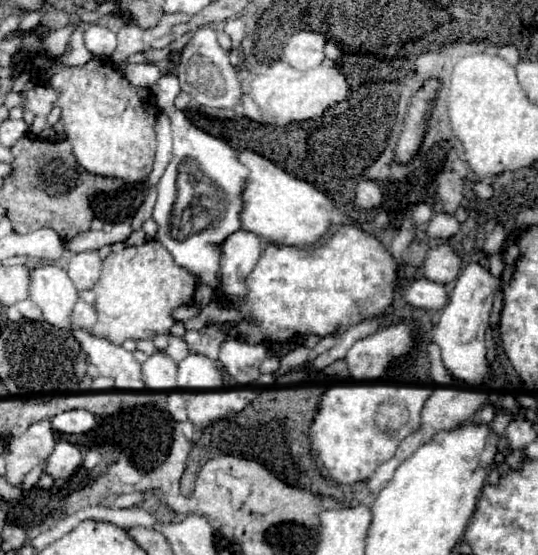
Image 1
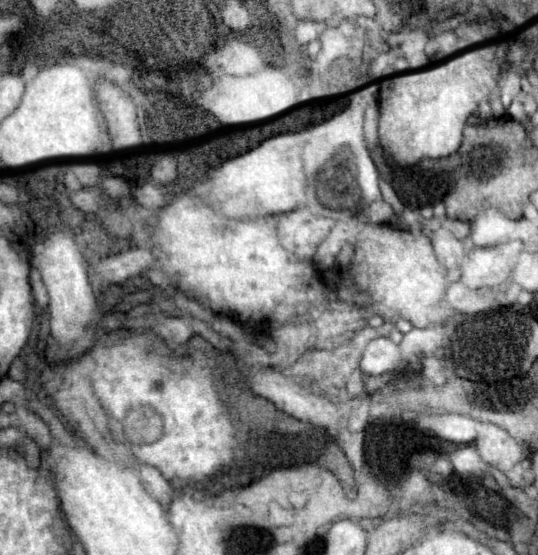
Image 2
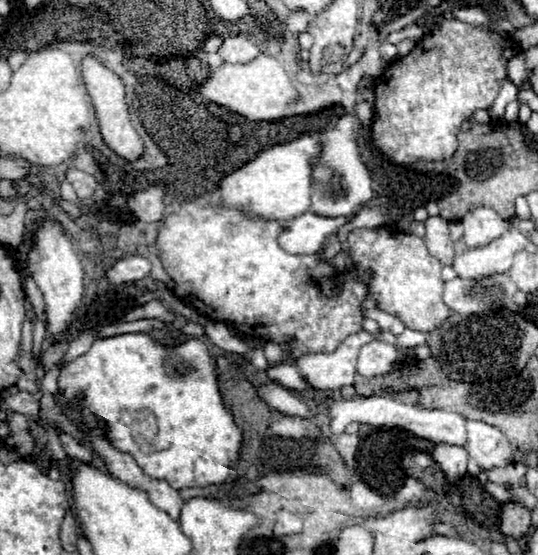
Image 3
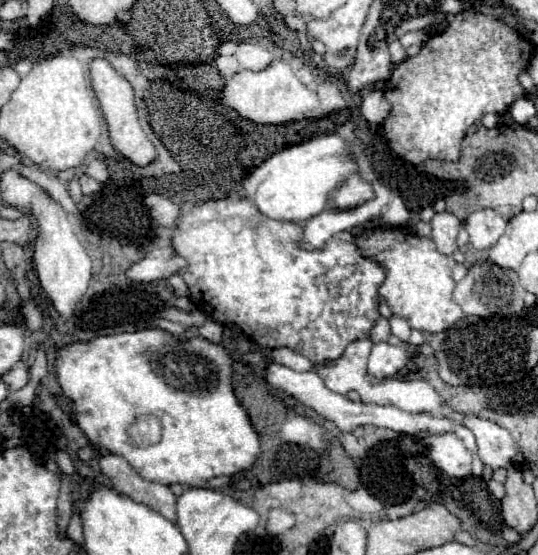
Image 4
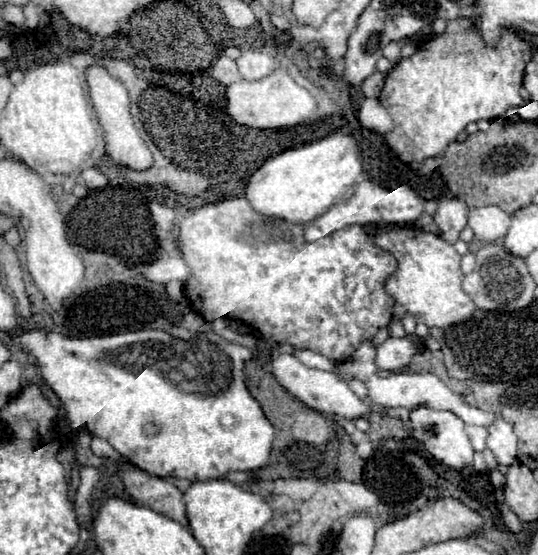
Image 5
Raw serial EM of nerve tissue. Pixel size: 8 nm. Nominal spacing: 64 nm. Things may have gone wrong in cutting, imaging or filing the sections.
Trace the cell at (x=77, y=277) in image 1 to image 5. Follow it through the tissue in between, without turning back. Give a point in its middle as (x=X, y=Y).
(x=452, y=217)

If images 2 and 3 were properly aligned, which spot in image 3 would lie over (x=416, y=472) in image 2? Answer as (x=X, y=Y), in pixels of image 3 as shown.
(x=409, y=473)

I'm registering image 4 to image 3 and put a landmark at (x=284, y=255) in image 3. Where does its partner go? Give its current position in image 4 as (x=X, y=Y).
(x=292, y=258)

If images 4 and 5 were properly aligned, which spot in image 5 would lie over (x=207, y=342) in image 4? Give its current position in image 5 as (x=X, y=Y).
(x=214, y=338)

